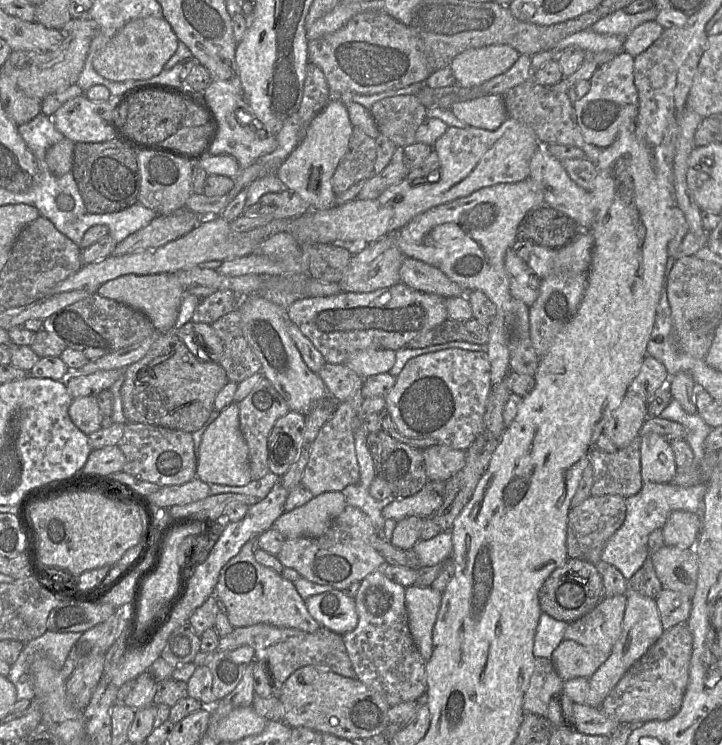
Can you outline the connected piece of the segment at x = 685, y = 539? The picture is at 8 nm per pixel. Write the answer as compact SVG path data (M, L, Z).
M675 510L662 527L664 544L679 548L694 548L702 527L698 513Z

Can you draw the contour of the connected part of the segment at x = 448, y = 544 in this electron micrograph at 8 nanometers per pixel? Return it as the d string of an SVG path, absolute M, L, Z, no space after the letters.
M442 530L429 540L419 540L413 547L418 556L420 567L442 564L453 551L452 530Z

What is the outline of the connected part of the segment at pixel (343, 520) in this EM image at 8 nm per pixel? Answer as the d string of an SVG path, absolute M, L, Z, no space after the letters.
M347 505L322 536L285 539L276 557L285 567L296 570L302 578L344 591L354 582L361 582L367 575L388 565L370 543L373 534L376 530L369 517L359 508Z

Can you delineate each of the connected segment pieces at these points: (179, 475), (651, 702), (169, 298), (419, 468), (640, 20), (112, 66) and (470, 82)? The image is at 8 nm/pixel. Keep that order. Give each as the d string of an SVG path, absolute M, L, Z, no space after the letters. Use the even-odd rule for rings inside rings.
M127 423L117 444L126 462L123 472L160 487L182 485L196 477L197 458L192 434L157 425Z
M686 623L664 630L648 652L609 692L601 704L601 711L617 723L631 725L674 717L682 706L689 679L692 650L693 638Z
M175 274L123 275L107 281L97 293L105 298L115 300L144 313L161 334L174 332L179 310L185 292Z
M383 430L367 435L367 446L373 458L375 477L387 481L396 499L418 493L429 481L424 469L423 451L399 442Z
M655 7L633 15L627 14L624 8L618 9L599 19L591 28L599 34L627 37L637 26L654 21L657 14Z
M164 17L133 19L118 30L97 52L93 59L93 67L99 75L114 82L149 79L164 69L166 62L176 52L178 41L178 37Z
M494 44L468 49L458 54L450 68L456 85L463 89L477 87L510 69L520 53L506 44Z

